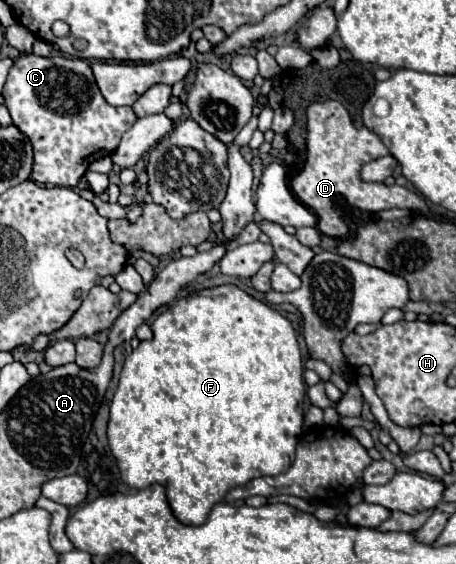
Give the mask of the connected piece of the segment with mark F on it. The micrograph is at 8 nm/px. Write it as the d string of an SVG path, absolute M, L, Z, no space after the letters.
M220 285L212 289L202 289L198 293L192 293L184 299L178 299L172 307L160 313L152 323L152 341L140 341L140 345L128 355L124 361L120 383L114 393L114 399L110 403L110 419L108 419L108 443L110 451L118 463L120 477L126 485L134 489L144 489L150 483L160 483L166 487L166 499L170 503L170 509L178 521L184 525L202 525L210 513L210 509L224 499L224 495L238 487L248 483L254 477L262 475L280 475L294 463L294 449L298 443L298 433L302 433L302 419L304 419L304 395L306 395L306 383L304 383L304 363L300 355L300 345L296 339L296 331L288 319L284 319L278 311L270 309L266 303L252 299L236 285Z

